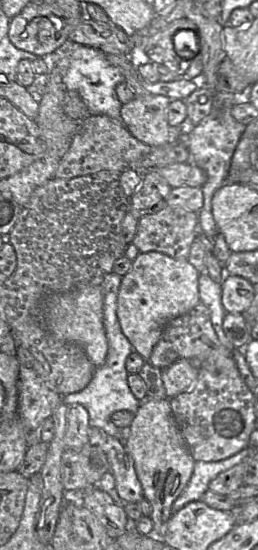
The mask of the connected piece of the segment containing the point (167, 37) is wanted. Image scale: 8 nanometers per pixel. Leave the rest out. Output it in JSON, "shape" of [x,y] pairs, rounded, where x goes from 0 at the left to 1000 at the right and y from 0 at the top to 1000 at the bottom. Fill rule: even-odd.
{"shape":[[[709,31],[651,44],[640,51],[547,76],[508,96],[512,105],[550,102],[562,95],[593,115],[616,115],[713,138],[744,111],[698,105],[671,80],[671,65],[690,55],[736,53],[767,60],[764,47],[740,36]]]}

